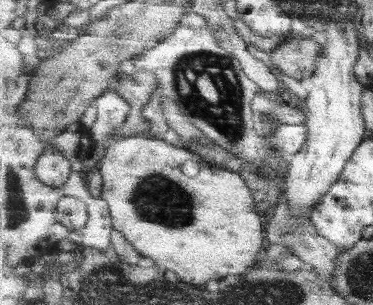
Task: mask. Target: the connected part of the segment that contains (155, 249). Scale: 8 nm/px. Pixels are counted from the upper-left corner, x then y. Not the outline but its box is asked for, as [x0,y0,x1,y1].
[98,132,264,285]

